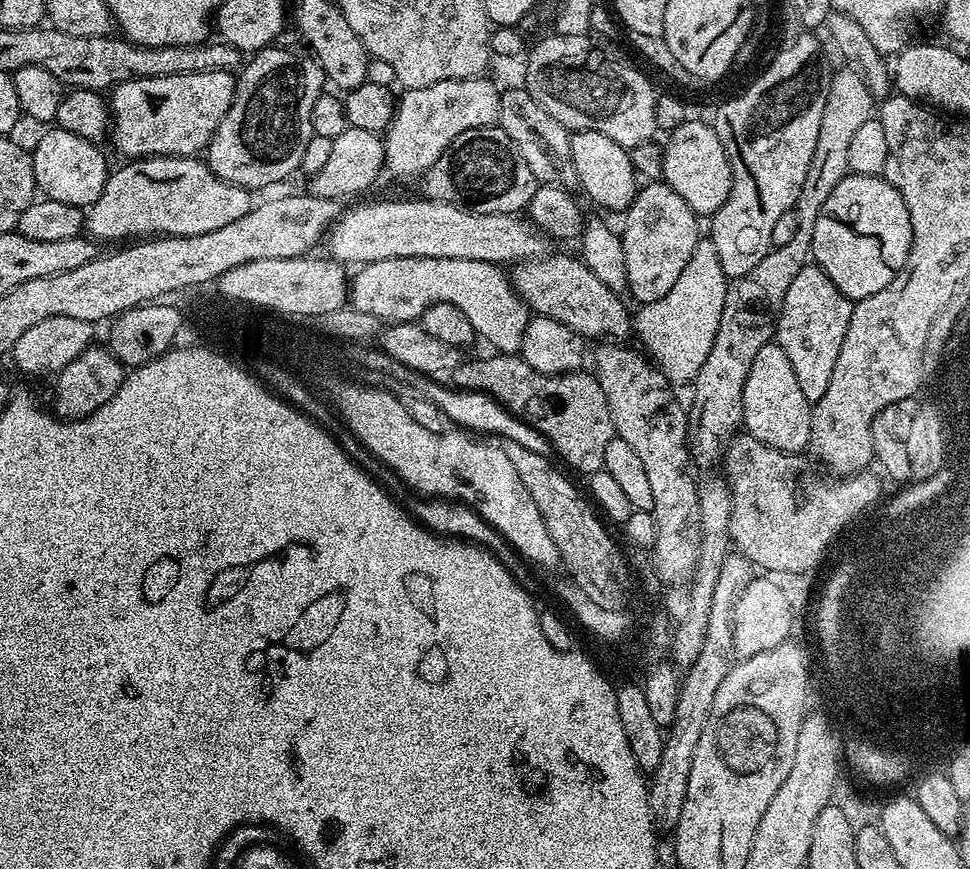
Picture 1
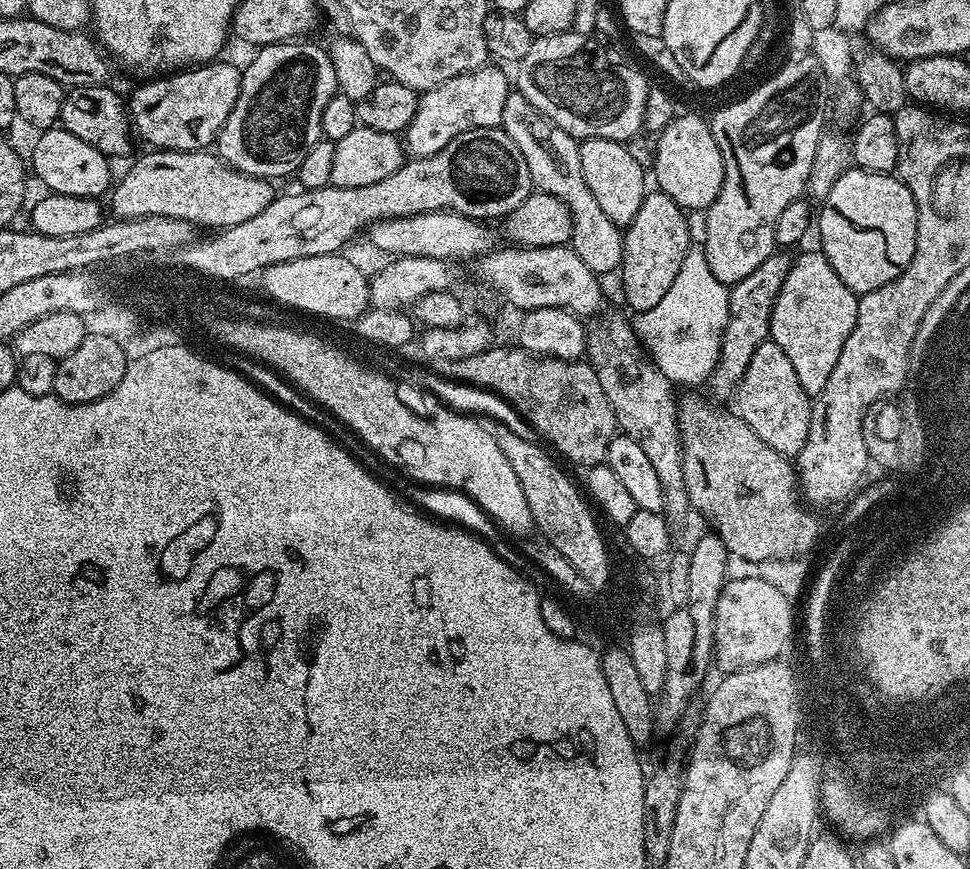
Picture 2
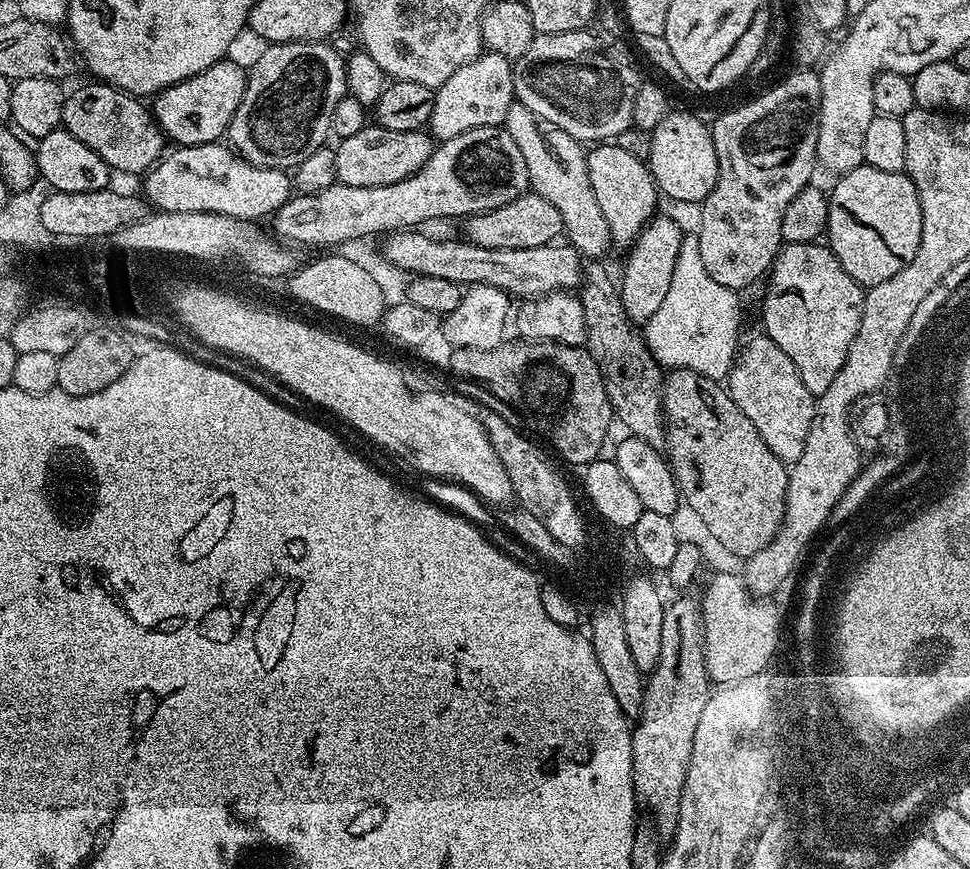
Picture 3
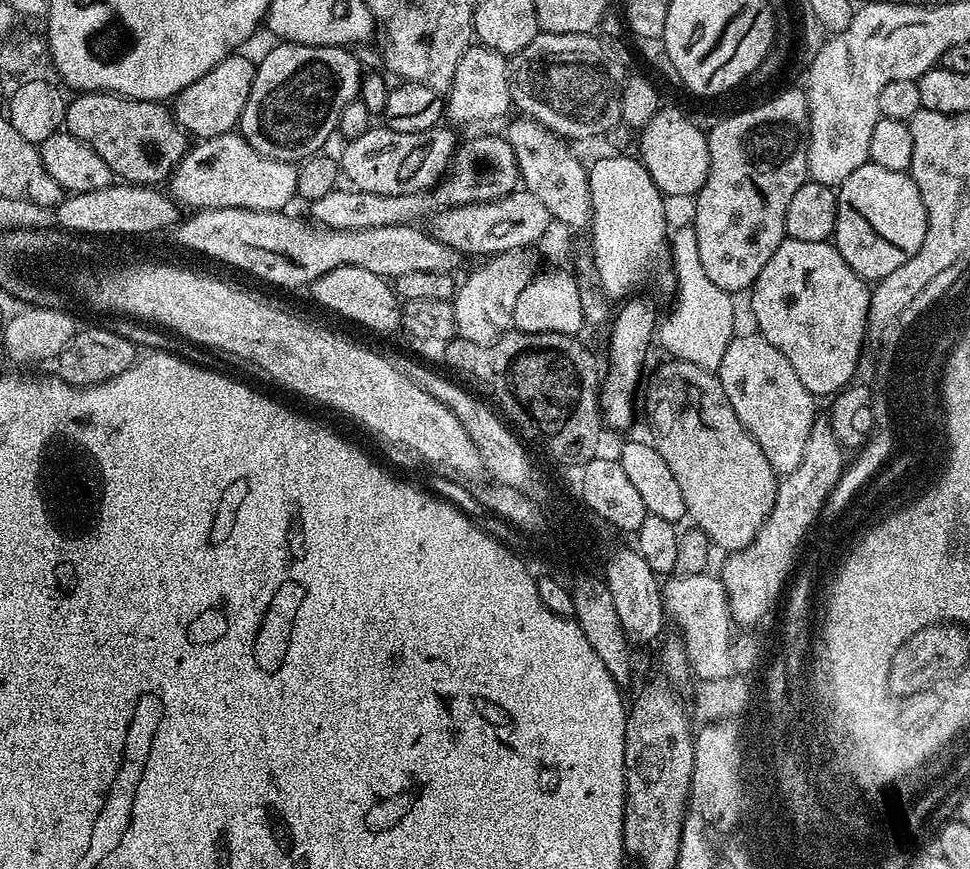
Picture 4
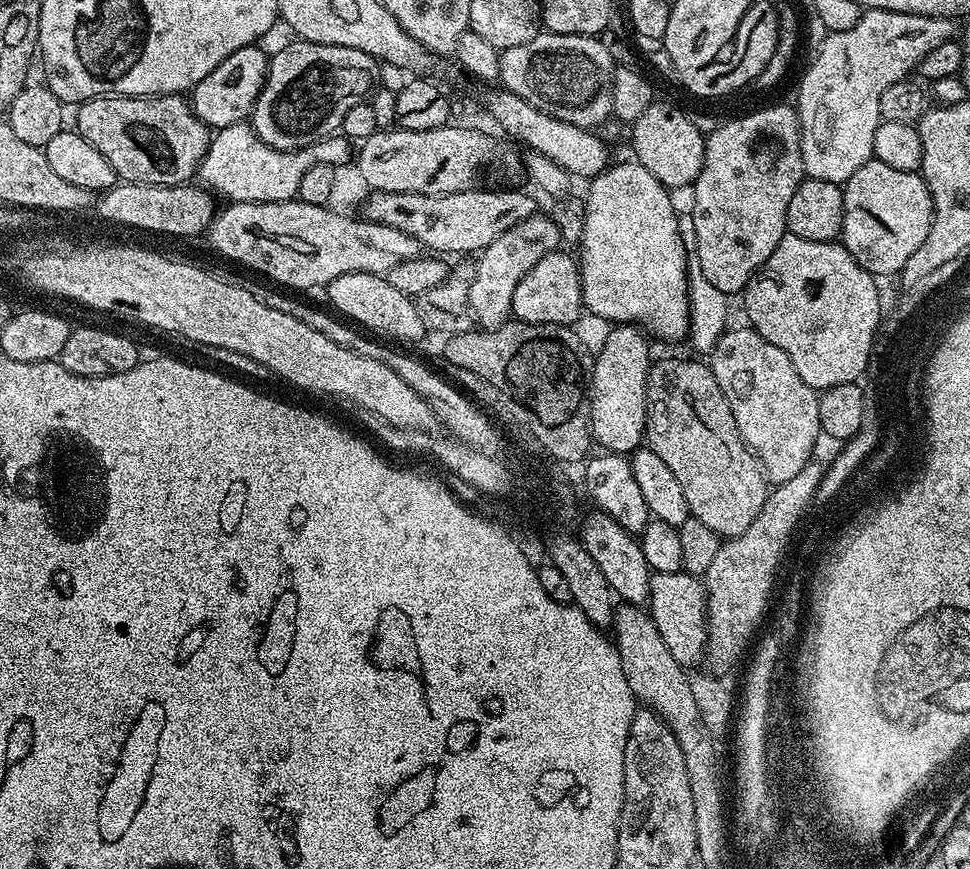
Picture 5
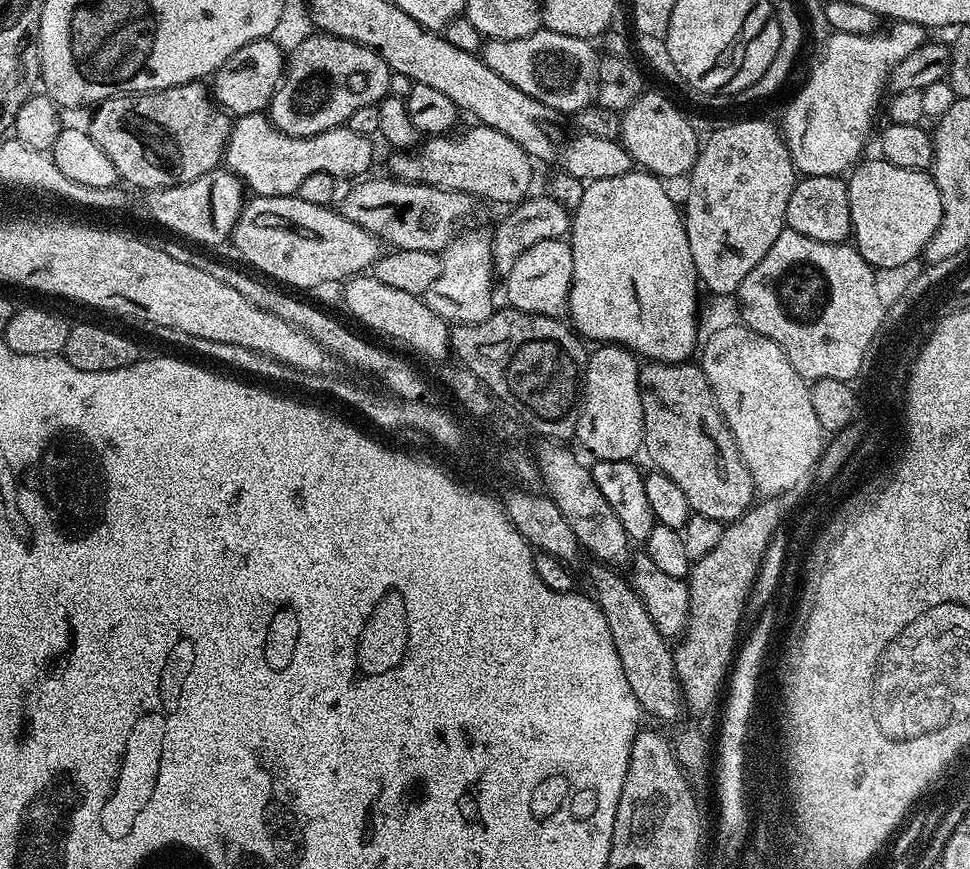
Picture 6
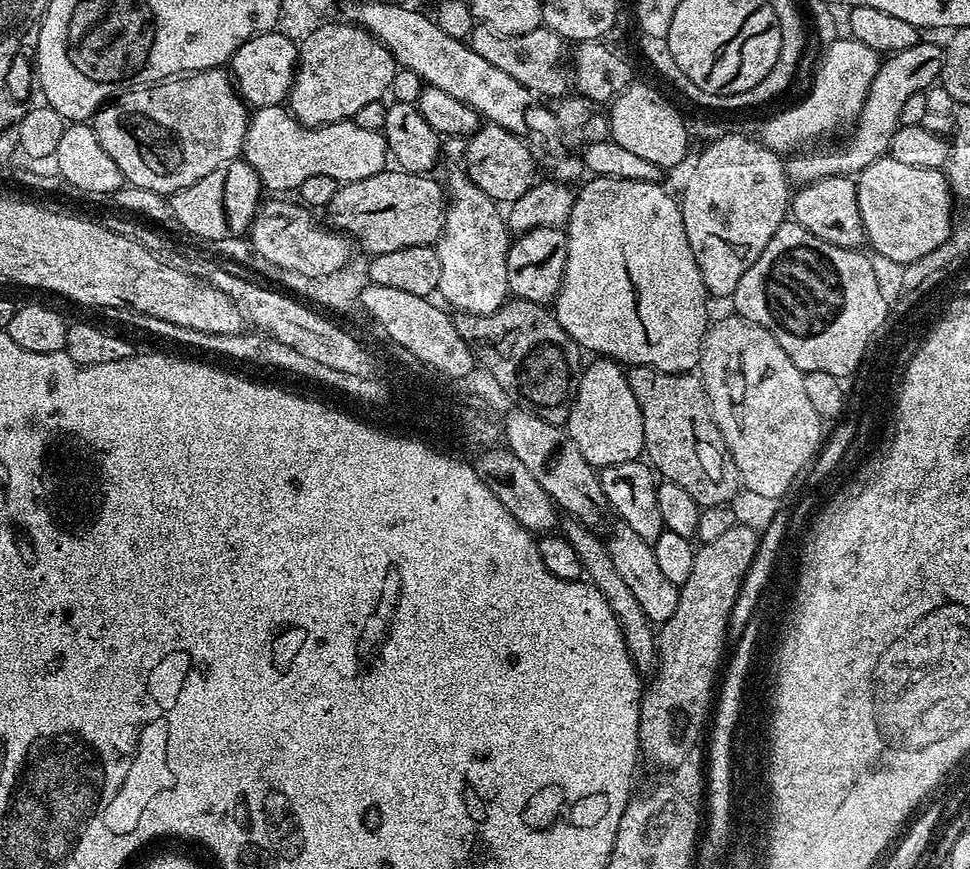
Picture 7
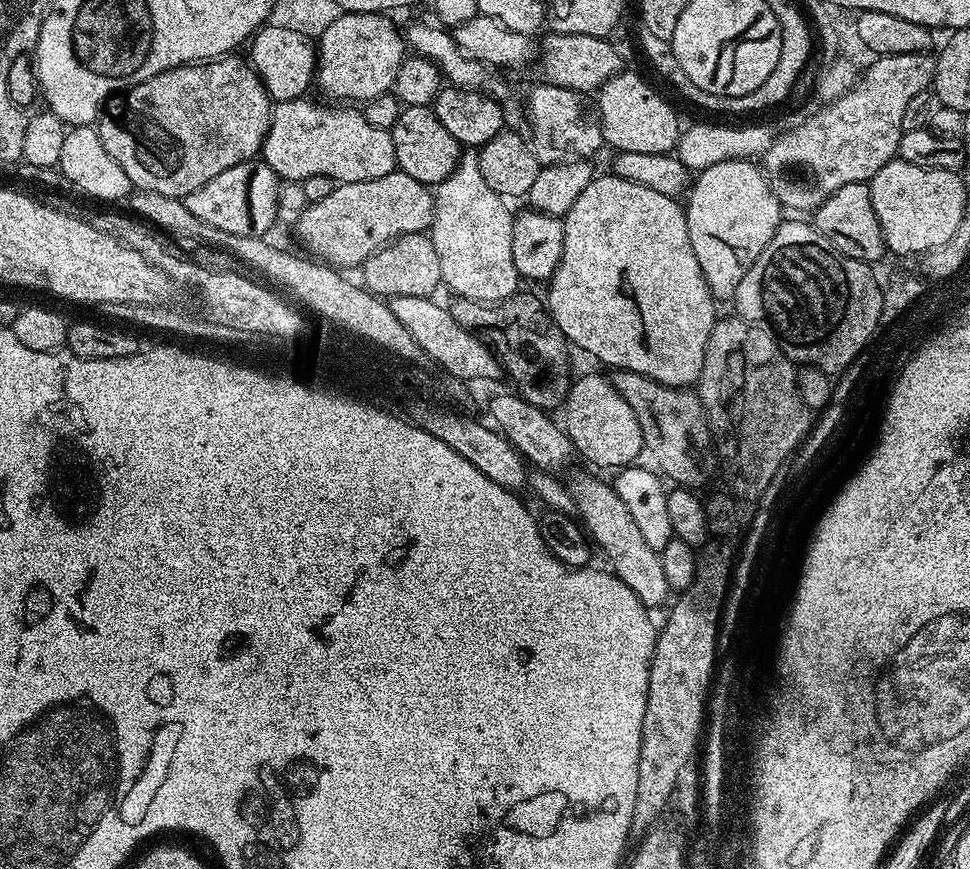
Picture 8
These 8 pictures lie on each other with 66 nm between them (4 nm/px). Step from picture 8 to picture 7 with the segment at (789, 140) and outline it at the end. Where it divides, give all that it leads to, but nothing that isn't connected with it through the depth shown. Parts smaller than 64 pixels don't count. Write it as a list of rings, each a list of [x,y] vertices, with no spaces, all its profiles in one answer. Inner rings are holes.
[[[921,42],[901,52],[891,53],[881,63],[878,74],[874,74],[874,82],[870,86],[866,102],[847,133],[848,141],[837,148],[828,148],[825,152],[800,150],[789,155],[786,160],[789,181],[793,185],[803,186],[827,176],[852,176],[859,174],[875,160],[882,159],[890,146],[890,138],[894,138],[901,125],[902,106],[911,95],[928,90],[932,83],[935,85],[943,65],[944,49],[939,43]]]

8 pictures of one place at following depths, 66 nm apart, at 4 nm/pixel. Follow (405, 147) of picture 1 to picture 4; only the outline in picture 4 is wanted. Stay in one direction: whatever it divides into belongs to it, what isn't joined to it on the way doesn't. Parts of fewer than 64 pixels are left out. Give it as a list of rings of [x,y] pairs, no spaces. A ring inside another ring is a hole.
[[[479,42],[473,43],[458,58],[452,86],[446,93],[446,116],[456,124],[476,124],[479,120],[496,120],[507,108],[513,107],[510,94],[510,60]]]

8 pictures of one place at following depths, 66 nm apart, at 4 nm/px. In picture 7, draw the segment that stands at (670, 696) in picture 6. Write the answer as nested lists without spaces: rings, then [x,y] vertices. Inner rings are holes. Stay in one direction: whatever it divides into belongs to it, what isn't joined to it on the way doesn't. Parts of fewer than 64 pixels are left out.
[[[564,518],[559,521],[559,529],[565,540],[570,542],[575,553],[578,554],[579,561],[582,562],[584,573],[589,583],[595,585],[596,589],[602,593],[610,608],[618,618],[619,626],[623,630],[623,638],[627,644],[628,653],[631,654],[637,671],[646,672],[655,667],[656,663],[656,638],[655,629],[650,620],[642,612],[642,608],[635,601],[634,594],[627,589],[625,582],[618,575],[618,570],[614,569],[613,559],[608,554],[608,547],[605,541],[591,532],[587,526],[579,520]]]

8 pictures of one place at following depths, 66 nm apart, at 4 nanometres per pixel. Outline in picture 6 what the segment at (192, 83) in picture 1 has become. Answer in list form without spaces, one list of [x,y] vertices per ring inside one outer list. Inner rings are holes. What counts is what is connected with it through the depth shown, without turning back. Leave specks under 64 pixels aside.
[[[272,38],[255,40],[242,46],[242,50],[234,50],[234,54],[230,54],[230,58],[226,58],[226,62],[222,62],[220,69],[211,77],[210,91],[216,103],[233,117],[264,112],[271,102],[286,63],[285,53],[280,53],[274,41]]]

